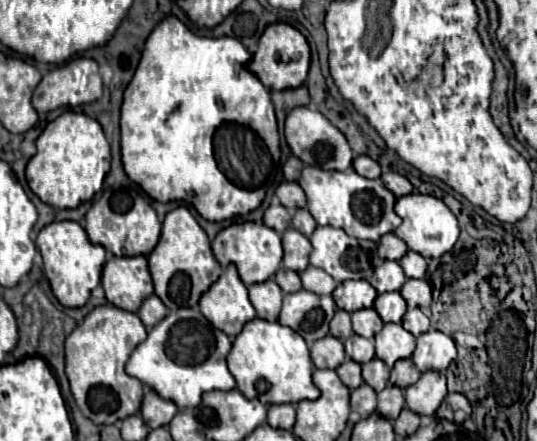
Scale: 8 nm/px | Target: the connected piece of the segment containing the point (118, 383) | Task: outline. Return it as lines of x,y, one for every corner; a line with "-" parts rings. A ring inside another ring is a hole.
102,305
90,311
84,321
66,337
64,359
66,377
70,381
72,397
94,425
114,425
130,415
136,415
142,405
142,383
126,375
124,365
134,351
146,339
146,329
136,313
122,311
114,305

